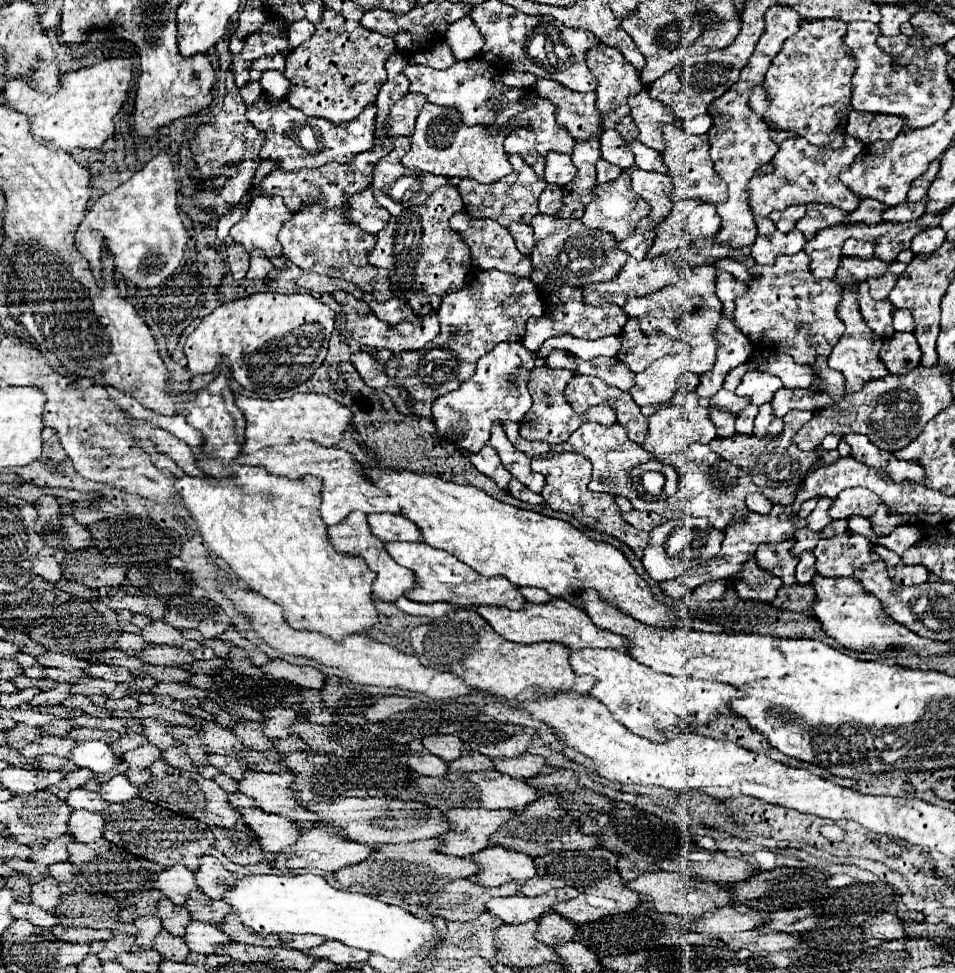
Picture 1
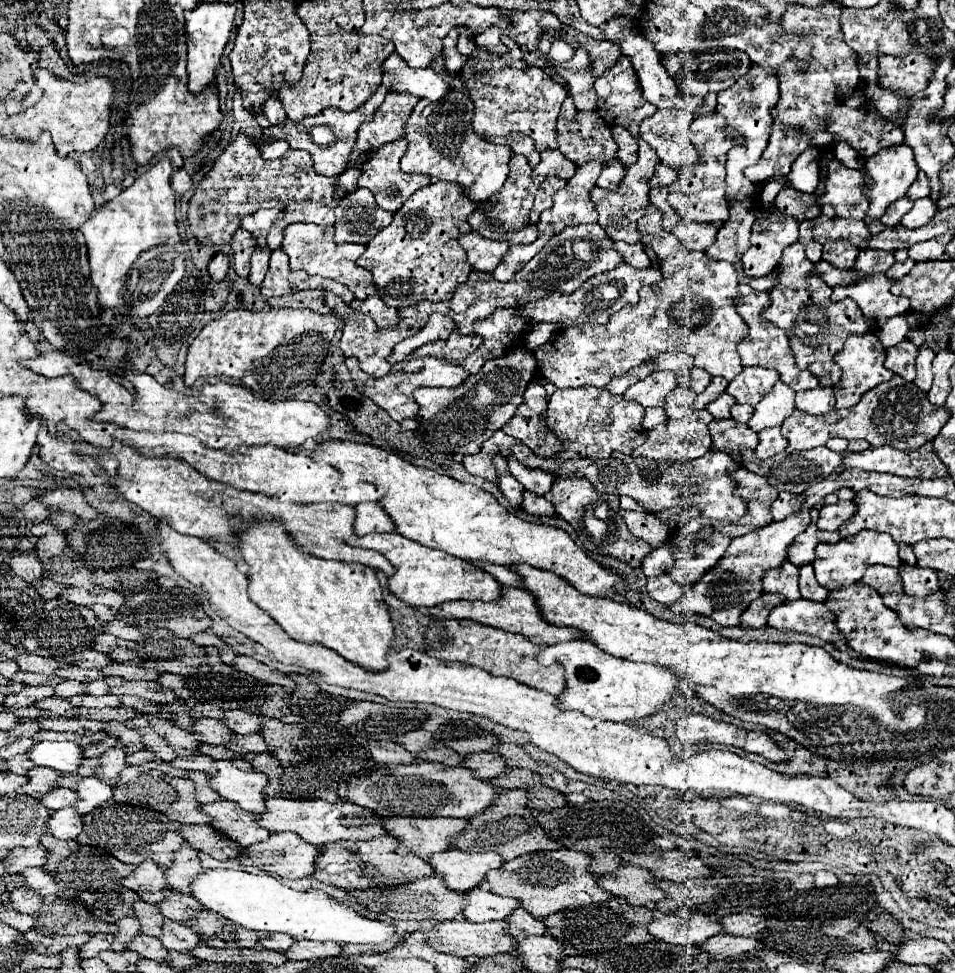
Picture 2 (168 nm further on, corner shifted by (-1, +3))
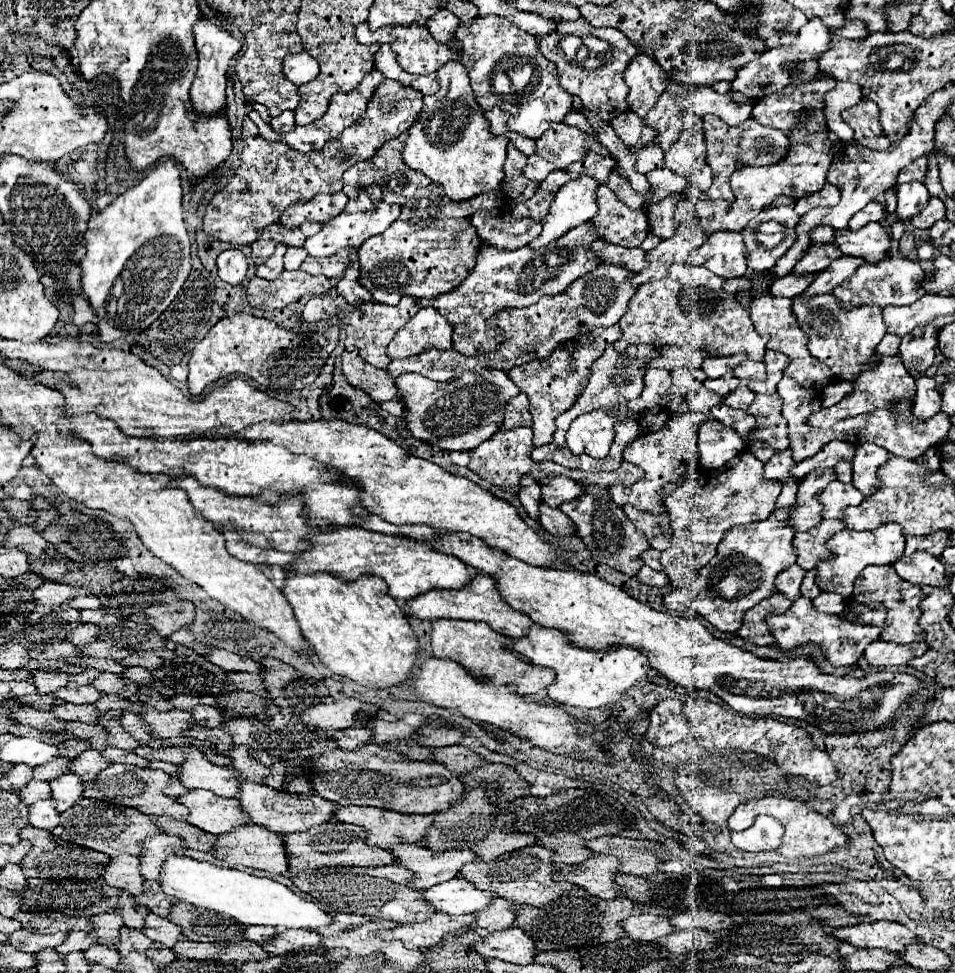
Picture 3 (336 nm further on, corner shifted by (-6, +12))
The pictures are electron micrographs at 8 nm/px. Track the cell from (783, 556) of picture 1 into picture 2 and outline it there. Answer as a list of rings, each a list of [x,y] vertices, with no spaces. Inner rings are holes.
[[[784,561],[782,567],[770,569],[764,575],[764,591],[766,593],[780,593],[784,595],[786,601],[796,601],[800,599],[798,591],[798,567]]]

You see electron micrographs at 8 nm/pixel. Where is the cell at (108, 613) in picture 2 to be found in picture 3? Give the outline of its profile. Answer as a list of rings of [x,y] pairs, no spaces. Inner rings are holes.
[[[85,594],[82,596],[78,595],[75,598],[73,598],[68,603],[68,606],[79,610],[83,609],[96,610],[101,607],[101,603],[97,596],[93,594]]]

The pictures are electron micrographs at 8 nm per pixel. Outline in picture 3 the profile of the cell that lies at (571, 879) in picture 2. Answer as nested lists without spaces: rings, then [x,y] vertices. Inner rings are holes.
[[[529,846],[529,848],[521,848],[509,854],[503,854],[497,860],[489,860],[489,862],[473,862],[469,866],[463,866],[461,876],[469,882],[473,882],[475,886],[479,886],[479,890],[489,890],[495,892],[501,898],[507,898],[515,904],[531,904],[531,906],[547,906],[549,902],[553,902],[553,898],[557,898],[557,894],[563,894],[567,890],[573,890],[577,886],[573,886],[571,882],[557,882],[553,878],[553,874],[557,872],[557,866],[553,862],[553,850],[545,848],[545,846]]]

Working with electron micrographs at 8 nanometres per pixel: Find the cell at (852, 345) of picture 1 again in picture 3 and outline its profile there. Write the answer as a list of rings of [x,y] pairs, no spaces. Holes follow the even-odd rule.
[[[871,354],[869,362],[863,364],[859,376],[855,380],[851,380],[853,382],[853,392],[847,398],[843,398],[839,404],[823,408],[817,414],[813,414],[809,418],[809,424],[821,426],[821,428],[829,428],[837,420],[841,420],[841,418],[849,418],[849,416],[855,416],[855,414],[867,414],[869,410],[875,410],[877,406],[893,406],[897,398],[913,398],[915,378],[905,370],[905,366],[903,366],[903,362],[901,362],[899,356]],[[869,362],[879,362],[879,364],[871,366]]]

